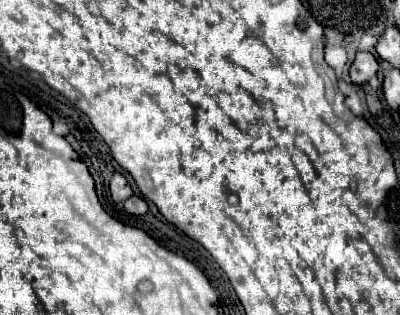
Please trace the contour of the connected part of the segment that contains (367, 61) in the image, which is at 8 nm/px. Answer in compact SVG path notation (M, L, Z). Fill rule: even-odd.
M356 53L356 61L350 67L350 79L356 85L368 83L378 73L378 61L372 53Z

